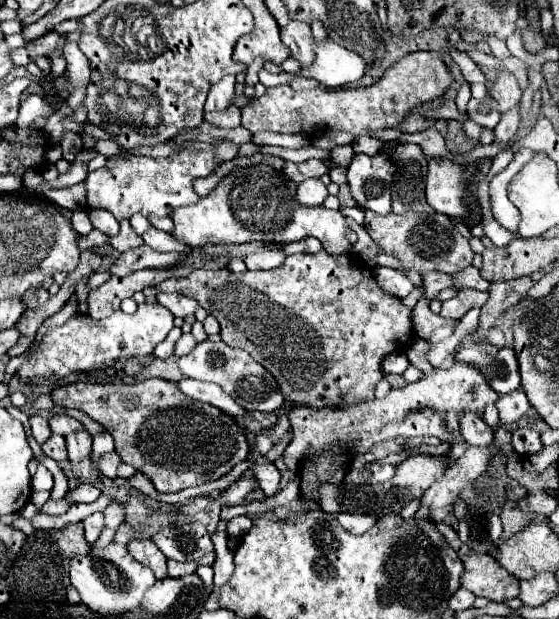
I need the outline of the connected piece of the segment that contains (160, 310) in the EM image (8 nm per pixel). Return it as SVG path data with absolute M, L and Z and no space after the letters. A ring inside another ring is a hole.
M141 303L133 315L115 311L113 315L101 321L89 319L89 315L75 315L65 325L49 329L37 351L19 369L19 375L27 383L35 383L43 379L59 381L69 373L77 371L93 373L103 365L111 365L119 357L151 355L155 345L161 343L171 329L173 329L173 315L159 303Z

